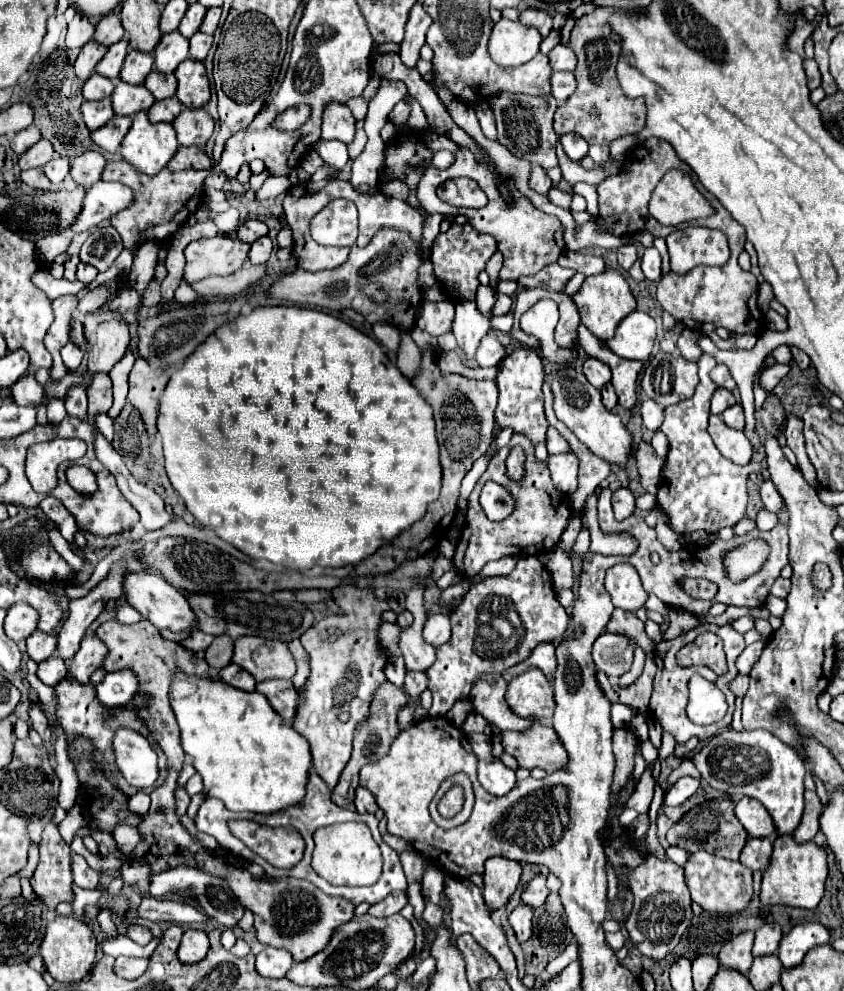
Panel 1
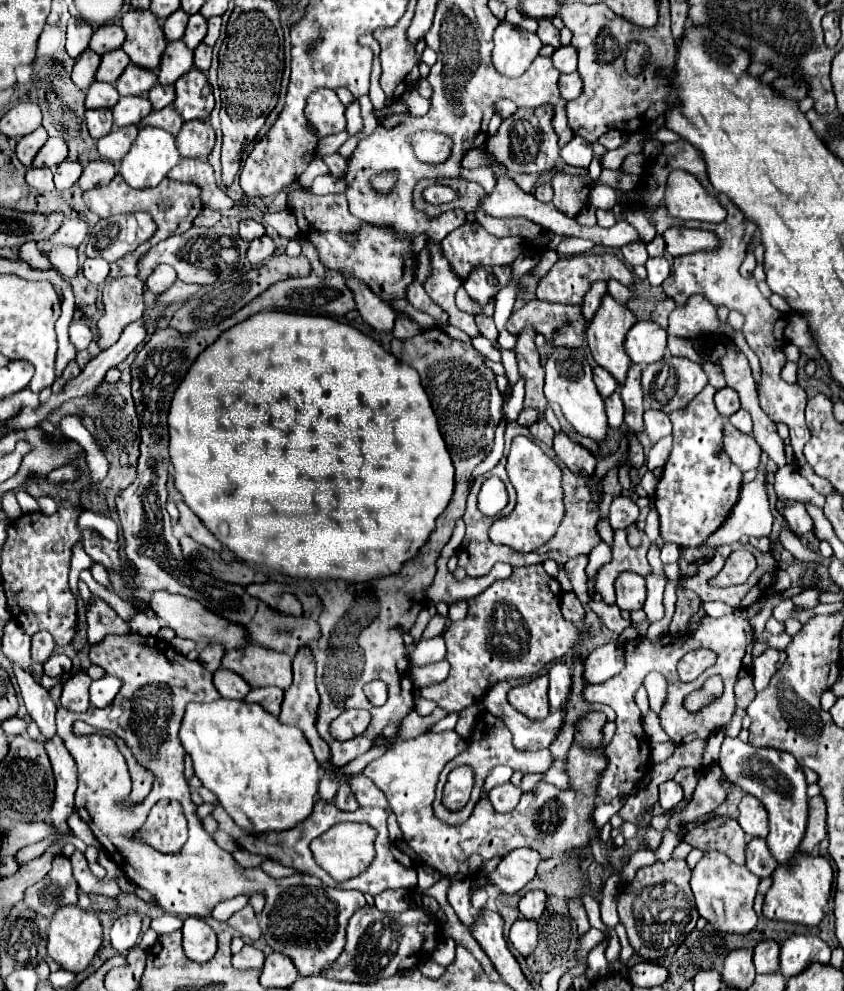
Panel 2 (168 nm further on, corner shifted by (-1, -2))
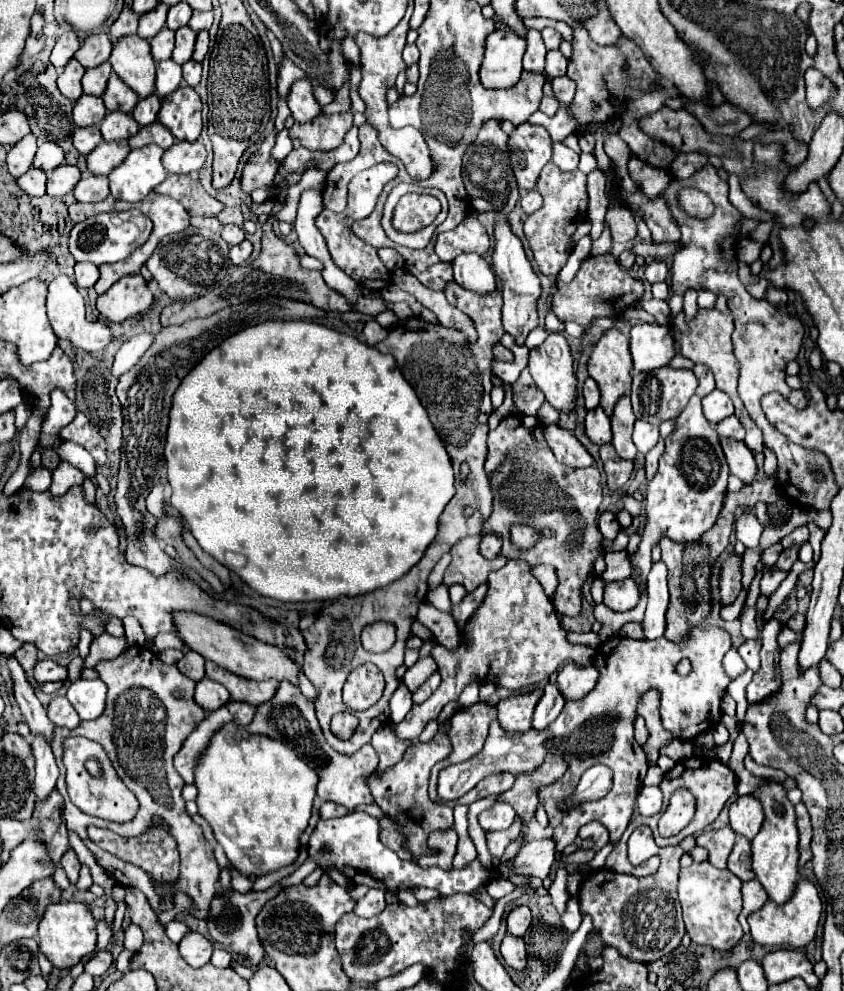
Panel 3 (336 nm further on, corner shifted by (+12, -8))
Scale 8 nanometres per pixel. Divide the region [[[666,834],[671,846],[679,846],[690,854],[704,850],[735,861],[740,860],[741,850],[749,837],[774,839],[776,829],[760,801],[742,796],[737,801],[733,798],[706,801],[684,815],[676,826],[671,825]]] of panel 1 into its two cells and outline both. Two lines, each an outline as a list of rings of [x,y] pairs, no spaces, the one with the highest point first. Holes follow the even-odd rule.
[[[742,796],[736,801],[734,813],[749,837],[774,839],[775,825],[760,801]]]
[[[725,798],[706,801],[698,807],[694,807],[693,810],[681,818],[676,826],[671,825],[666,833],[668,843],[671,846],[679,846],[690,854],[704,850],[707,853],[732,861],[740,860],[741,850],[749,836],[735,816],[735,805],[735,799]]]

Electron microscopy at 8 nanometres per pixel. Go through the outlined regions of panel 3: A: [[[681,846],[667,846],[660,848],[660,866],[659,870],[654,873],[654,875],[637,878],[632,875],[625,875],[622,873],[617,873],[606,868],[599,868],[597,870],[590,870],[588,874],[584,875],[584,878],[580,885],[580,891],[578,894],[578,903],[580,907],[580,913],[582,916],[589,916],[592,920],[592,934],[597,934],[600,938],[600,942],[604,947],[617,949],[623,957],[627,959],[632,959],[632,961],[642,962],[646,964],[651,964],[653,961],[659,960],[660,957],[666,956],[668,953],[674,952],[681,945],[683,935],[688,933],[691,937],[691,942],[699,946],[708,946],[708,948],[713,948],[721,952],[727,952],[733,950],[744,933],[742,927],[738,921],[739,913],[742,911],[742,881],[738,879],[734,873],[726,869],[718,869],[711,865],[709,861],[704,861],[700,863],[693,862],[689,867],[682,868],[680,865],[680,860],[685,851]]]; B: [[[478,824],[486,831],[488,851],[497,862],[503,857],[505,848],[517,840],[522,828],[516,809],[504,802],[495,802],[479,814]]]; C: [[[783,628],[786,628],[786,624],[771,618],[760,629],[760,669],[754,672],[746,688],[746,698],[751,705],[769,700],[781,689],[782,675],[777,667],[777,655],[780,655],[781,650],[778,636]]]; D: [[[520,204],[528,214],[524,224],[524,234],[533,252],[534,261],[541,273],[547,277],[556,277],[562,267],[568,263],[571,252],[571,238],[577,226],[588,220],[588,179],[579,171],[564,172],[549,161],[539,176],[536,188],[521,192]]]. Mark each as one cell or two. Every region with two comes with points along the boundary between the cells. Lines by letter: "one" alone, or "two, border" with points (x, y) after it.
A: two, border (681, 867), (677, 875), (677, 898), (686, 932)
B: two, border (517, 819), (508, 829), (486, 832)
C: one
D: two, border (536, 188), (542, 196), (542, 204), (538, 209), (528, 214)

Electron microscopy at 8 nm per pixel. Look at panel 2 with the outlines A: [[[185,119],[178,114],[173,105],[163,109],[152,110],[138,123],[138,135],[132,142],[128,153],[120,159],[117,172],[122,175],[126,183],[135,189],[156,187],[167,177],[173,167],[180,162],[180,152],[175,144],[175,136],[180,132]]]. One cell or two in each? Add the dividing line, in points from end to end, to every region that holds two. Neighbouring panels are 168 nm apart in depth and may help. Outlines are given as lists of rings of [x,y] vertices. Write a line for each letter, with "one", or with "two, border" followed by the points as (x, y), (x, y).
A: two, border (139, 128), (145, 125), (159, 127), (175, 135)

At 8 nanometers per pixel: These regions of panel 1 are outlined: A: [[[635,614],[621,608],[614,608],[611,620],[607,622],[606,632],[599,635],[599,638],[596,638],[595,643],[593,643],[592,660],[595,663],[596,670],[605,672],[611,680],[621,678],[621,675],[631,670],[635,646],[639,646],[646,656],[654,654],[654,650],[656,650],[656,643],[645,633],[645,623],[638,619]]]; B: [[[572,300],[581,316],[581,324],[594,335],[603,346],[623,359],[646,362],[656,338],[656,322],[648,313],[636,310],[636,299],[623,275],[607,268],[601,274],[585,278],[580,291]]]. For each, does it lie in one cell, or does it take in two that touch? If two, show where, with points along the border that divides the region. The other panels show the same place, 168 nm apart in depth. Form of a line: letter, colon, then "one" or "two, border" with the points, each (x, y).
A: two, border (606, 632), (611, 631), (625, 634), (635, 645)
B: two, border (636, 310), (632, 310), (618, 324), (613, 336), (605, 343), (606, 345)

